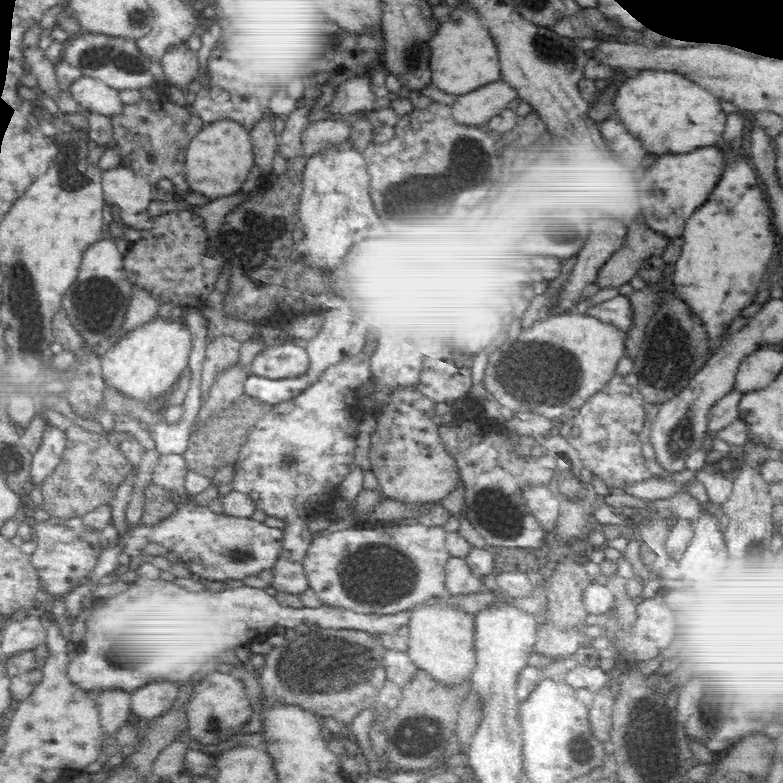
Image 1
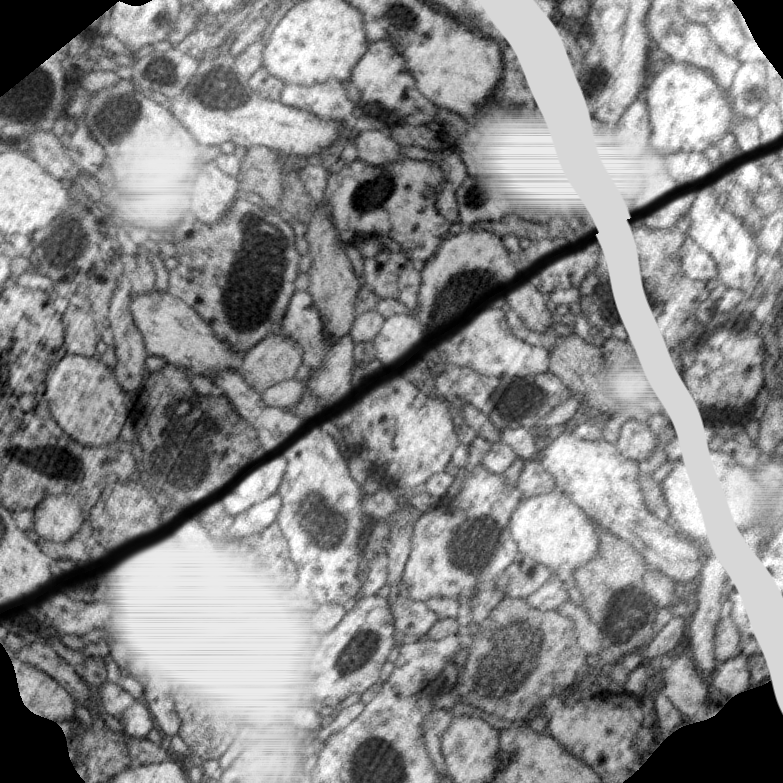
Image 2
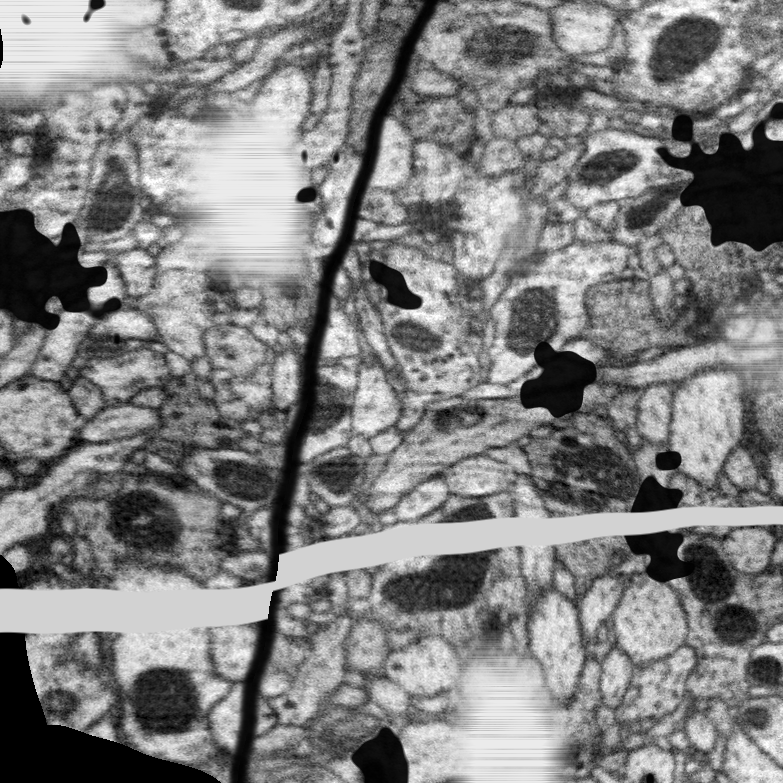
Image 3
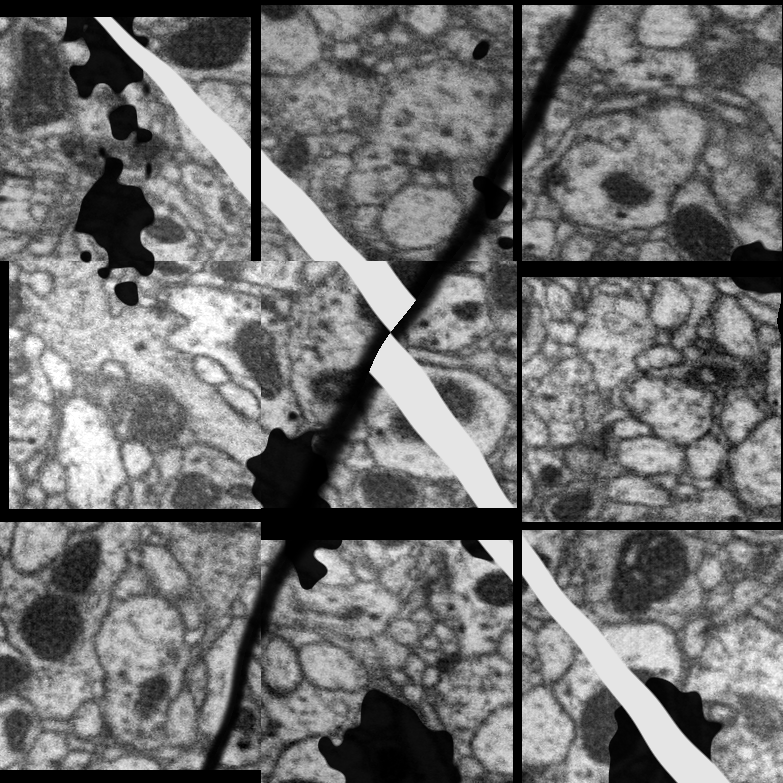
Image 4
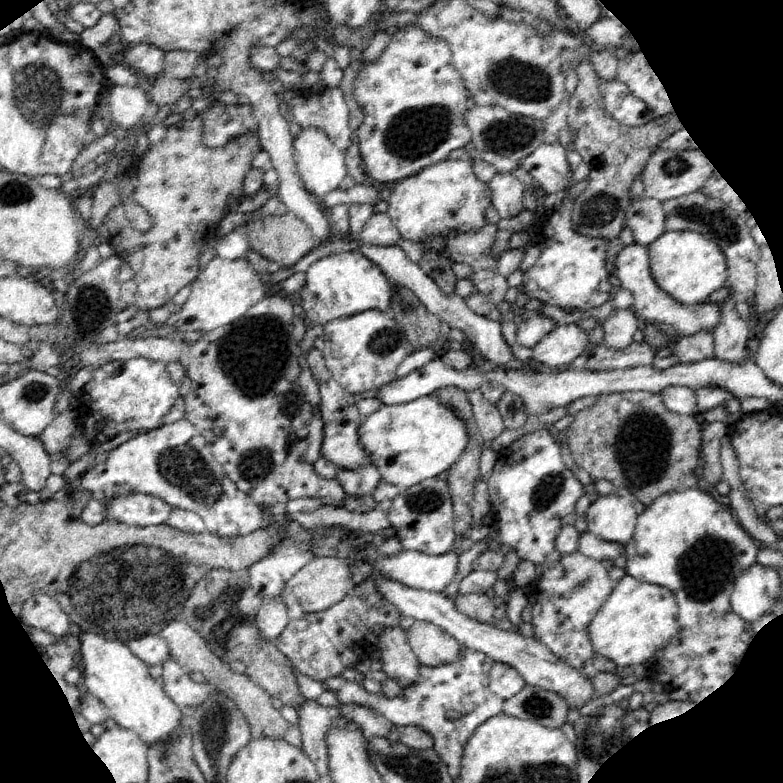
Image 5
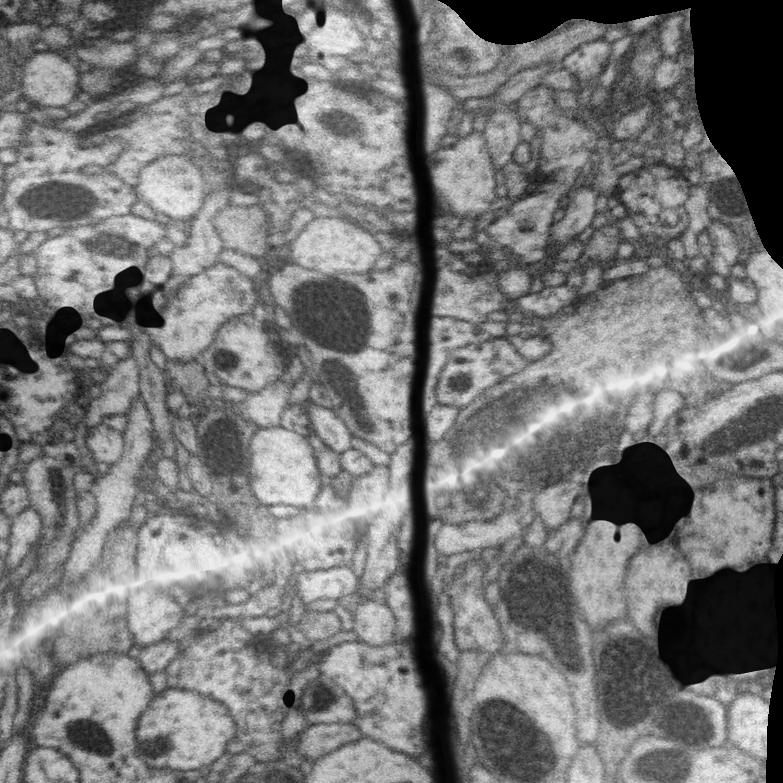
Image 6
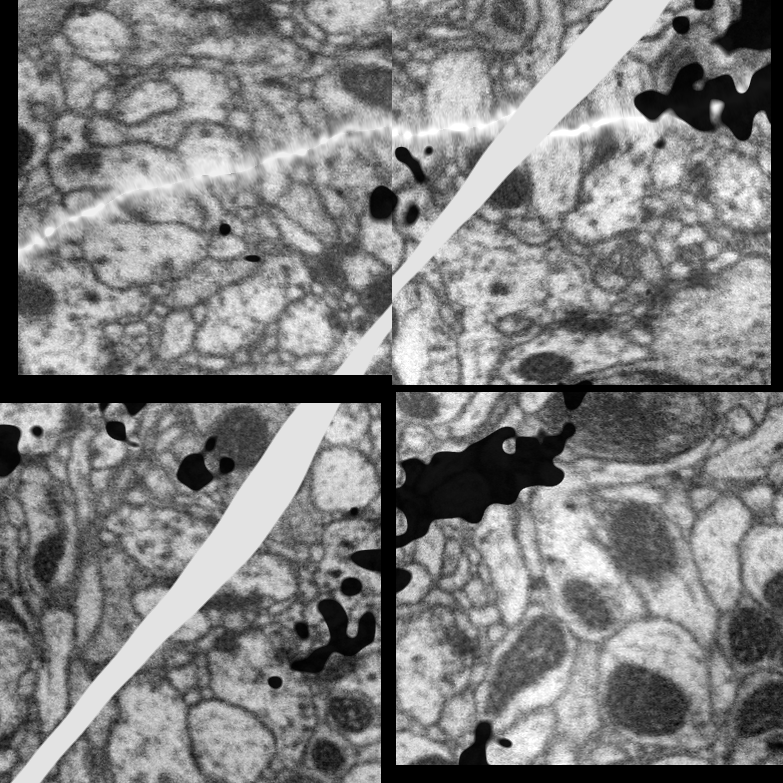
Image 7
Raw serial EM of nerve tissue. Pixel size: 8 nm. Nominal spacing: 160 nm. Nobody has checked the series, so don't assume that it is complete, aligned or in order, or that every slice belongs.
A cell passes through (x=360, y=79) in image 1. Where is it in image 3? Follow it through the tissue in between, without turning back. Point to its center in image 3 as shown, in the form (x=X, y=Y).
(x=603, y=598)

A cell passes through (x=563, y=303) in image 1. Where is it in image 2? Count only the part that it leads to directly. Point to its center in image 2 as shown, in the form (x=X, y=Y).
(x=375, y=148)

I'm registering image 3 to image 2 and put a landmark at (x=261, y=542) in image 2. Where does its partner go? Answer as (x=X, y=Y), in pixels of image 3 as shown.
(x=598, y=336)

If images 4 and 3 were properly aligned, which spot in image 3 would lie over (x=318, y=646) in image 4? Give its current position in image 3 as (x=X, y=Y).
(x=437, y=626)

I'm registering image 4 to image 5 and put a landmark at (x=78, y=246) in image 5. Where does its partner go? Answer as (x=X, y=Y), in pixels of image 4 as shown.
(x=310, y=100)

